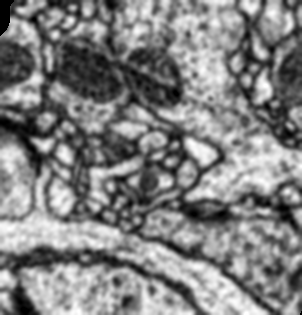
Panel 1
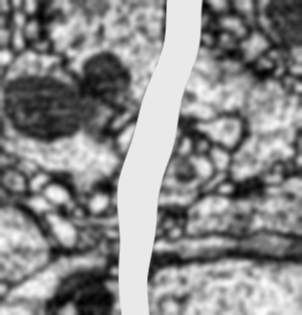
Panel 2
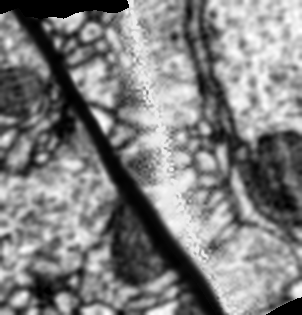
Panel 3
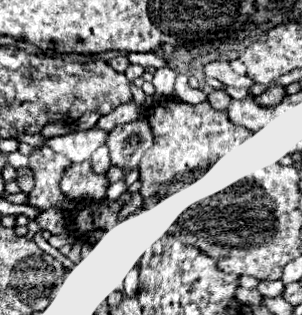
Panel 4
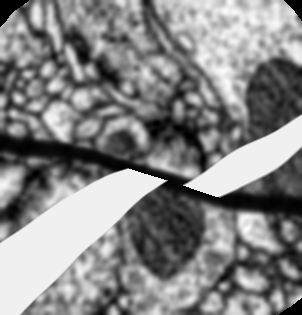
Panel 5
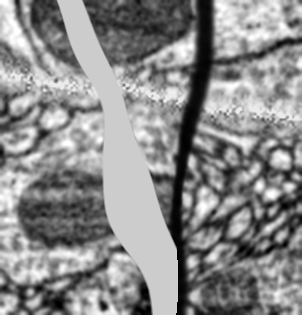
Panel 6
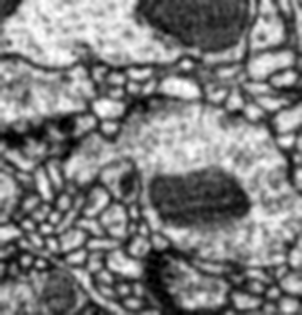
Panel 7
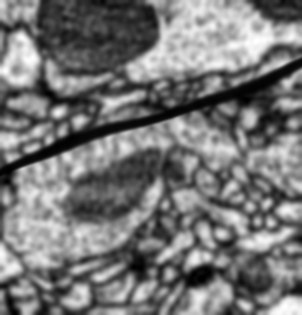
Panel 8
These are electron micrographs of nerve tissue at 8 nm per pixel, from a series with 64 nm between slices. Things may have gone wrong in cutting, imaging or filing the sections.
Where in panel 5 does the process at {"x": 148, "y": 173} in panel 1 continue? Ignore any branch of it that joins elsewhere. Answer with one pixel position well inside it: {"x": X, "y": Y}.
{"x": 127, "y": 136}

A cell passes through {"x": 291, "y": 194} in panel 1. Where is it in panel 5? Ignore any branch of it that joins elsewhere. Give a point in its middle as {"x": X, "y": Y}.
{"x": 33, "y": 90}

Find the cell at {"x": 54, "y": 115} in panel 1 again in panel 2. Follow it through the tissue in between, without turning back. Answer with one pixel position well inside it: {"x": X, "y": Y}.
{"x": 14, "y": 181}

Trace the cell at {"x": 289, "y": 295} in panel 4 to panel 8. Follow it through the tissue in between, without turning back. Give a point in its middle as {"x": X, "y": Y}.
{"x": 22, "y": 288}

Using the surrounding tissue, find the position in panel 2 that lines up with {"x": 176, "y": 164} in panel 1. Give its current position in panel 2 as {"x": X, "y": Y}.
{"x": 202, "y": 153}

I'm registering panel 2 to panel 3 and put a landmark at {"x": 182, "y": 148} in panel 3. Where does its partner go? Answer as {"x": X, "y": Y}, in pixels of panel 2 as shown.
{"x": 166, "y": 212}

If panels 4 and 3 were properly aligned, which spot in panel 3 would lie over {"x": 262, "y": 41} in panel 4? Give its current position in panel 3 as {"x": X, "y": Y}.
{"x": 265, "y": 242}

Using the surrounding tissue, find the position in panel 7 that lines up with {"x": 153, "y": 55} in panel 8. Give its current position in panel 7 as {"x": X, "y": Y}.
{"x": 150, "y": 31}

